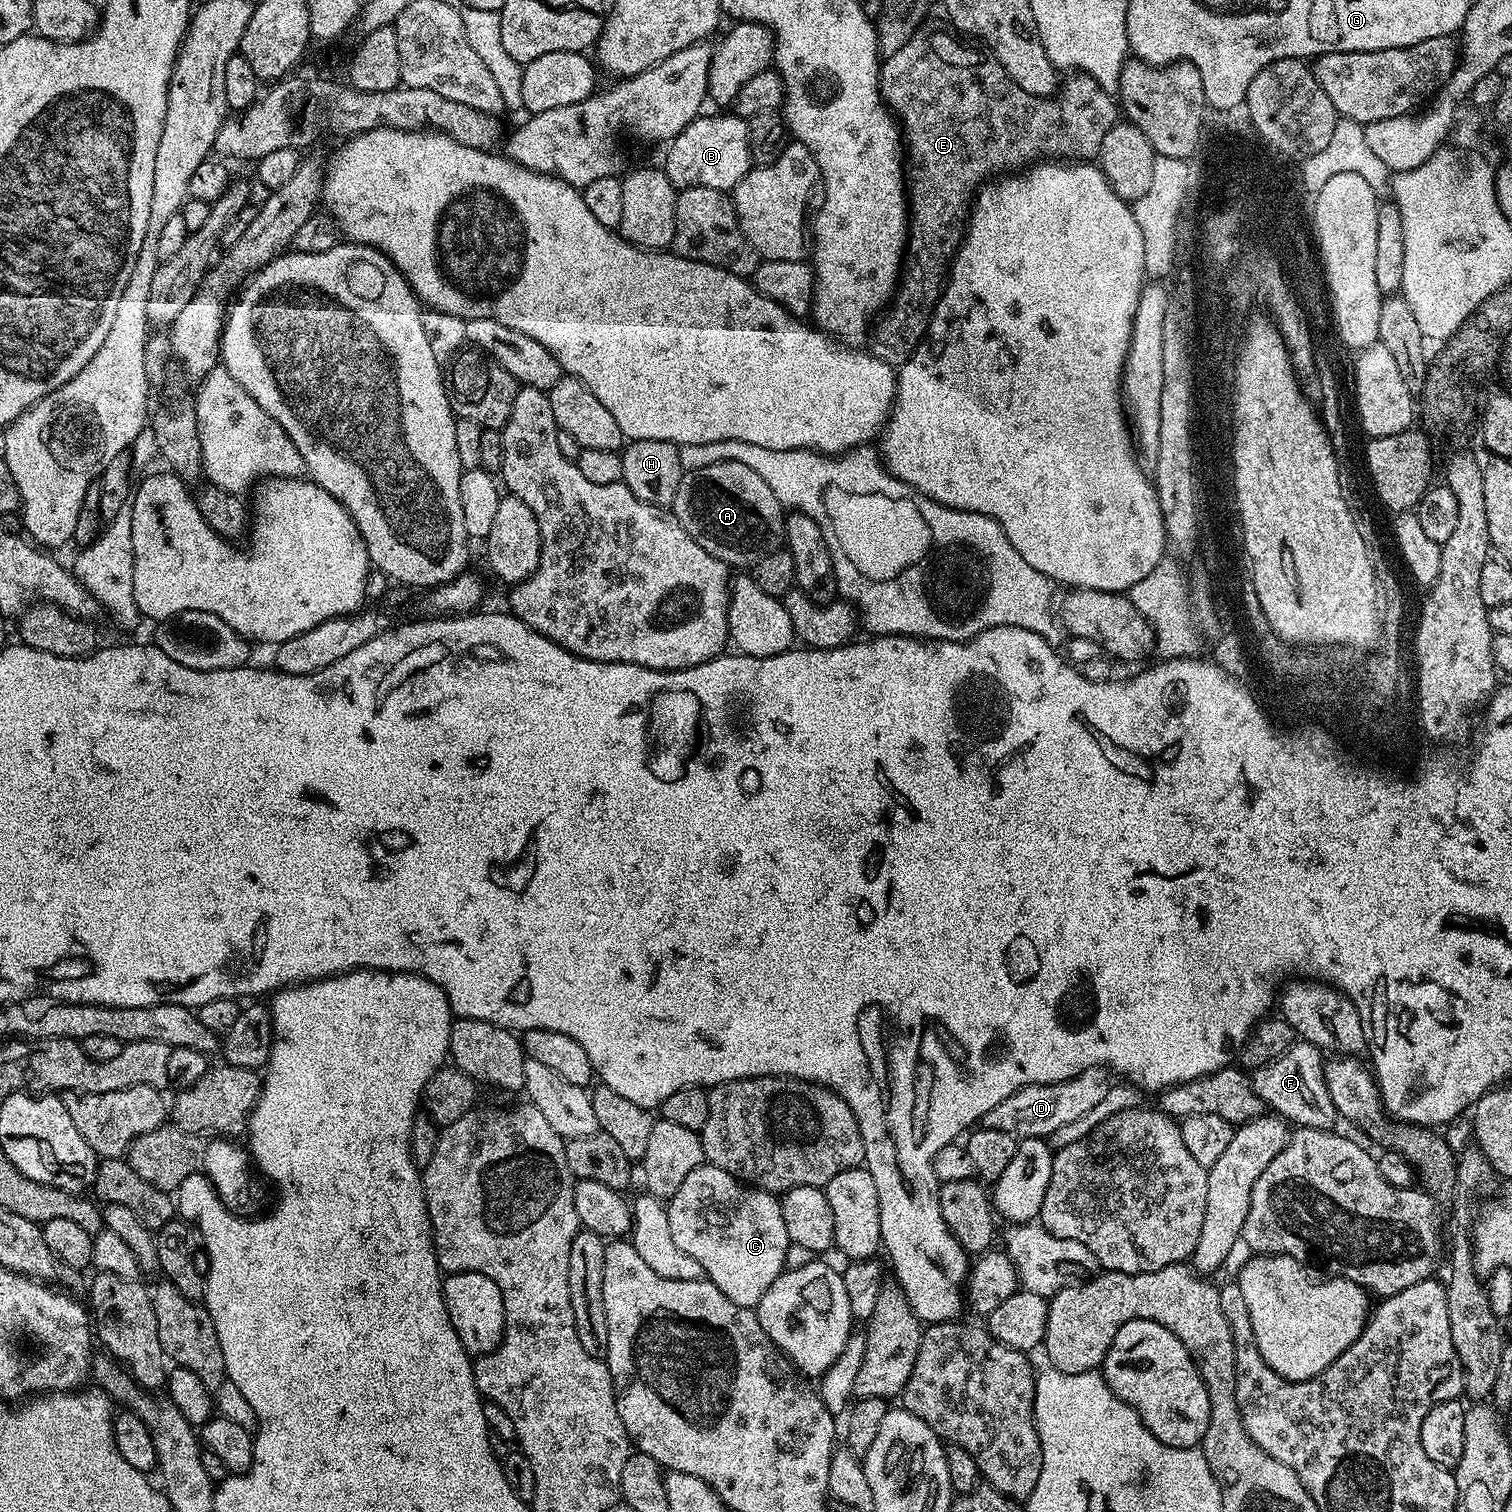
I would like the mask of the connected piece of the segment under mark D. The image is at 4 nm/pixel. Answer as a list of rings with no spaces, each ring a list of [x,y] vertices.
[[[1092,1068],[1072,1080],[1053,1084],[1027,1084],[1022,1090],[1010,1094],[1010,1098],[998,1102],[994,1110],[986,1110],[982,1124],[990,1130],[1002,1130],[1020,1140],[1029,1140],[1032,1136],[1049,1138],[1062,1126],[1067,1126],[1075,1119],[1081,1118],[1082,1114],[1089,1113],[1106,1097],[1109,1085],[1109,1073],[1102,1068]]]

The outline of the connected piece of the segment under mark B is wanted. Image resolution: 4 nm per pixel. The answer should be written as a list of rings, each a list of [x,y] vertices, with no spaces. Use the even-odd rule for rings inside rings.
[[[699,115],[667,145],[662,167],[670,182],[678,190],[706,186],[728,192],[748,172],[752,155],[748,149],[748,122],[745,117]]]

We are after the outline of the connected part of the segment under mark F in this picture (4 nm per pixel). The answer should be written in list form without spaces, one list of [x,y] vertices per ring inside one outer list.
[[[1297,1042],[1274,1062],[1251,1073],[1252,1088],[1275,1115],[1301,1128],[1331,1129],[1338,1113],[1326,1090],[1325,1057],[1321,1049],[1307,1042]]]

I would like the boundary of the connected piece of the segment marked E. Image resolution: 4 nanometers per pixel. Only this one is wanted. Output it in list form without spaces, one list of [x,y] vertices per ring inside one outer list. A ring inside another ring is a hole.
[[[940,28],[933,32],[915,31],[900,49],[885,55],[880,66],[880,99],[898,121],[906,149],[906,199],[910,213],[904,263],[896,291],[886,308],[888,316],[881,315],[874,324],[875,351],[881,360],[889,362],[907,360],[928,333],[932,312],[966,235],[970,205],[981,185],[997,174],[1031,166],[1041,157],[1091,161],[1099,157],[1102,138],[1118,123],[1118,104],[1113,93],[1102,90],[1094,78],[1072,74],[1055,96],[1026,94],[991,52],[961,38],[955,31],[947,31]]]

